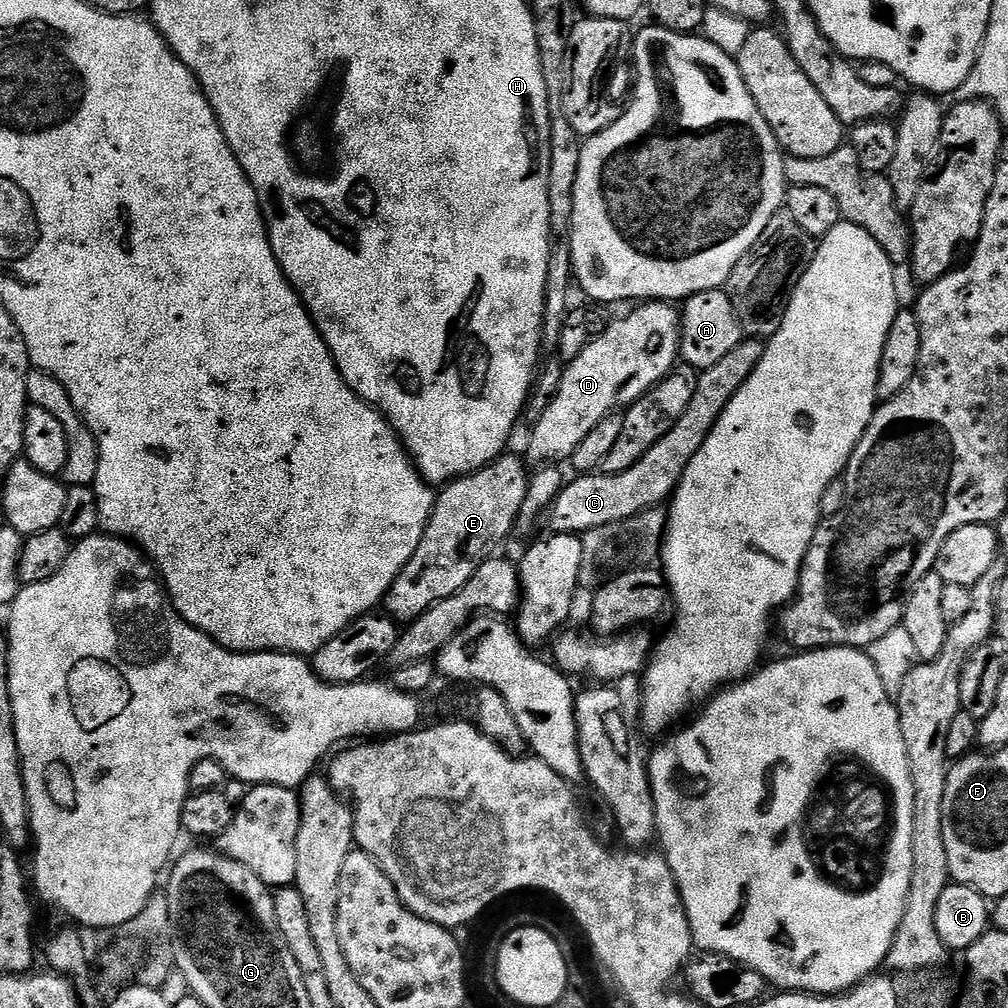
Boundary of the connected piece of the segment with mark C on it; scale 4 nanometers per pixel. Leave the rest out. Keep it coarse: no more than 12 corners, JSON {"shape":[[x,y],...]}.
{"shape":[[744,338],[698,375],[670,434],[622,474],[577,475],[546,509],[587,534],[663,505],[762,362]]}

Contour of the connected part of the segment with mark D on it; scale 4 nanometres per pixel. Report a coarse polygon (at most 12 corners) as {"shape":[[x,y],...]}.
{"shape":[[644,302],[567,361],[526,460],[564,462],[677,367],[679,307]]}

